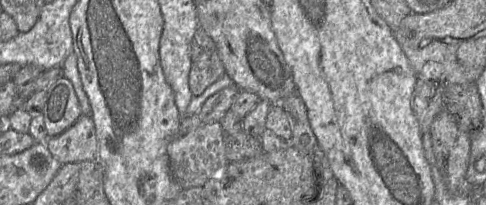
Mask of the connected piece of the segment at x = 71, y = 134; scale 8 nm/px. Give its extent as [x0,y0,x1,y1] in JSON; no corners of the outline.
[45,115,99,164]

